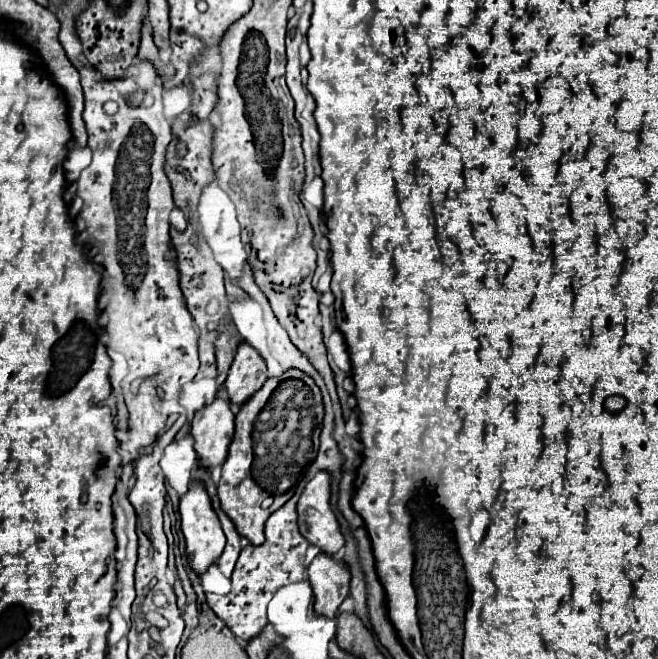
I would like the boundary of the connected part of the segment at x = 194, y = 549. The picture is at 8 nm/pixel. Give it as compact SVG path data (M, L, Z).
M201 482L193 484L191 490L187 490L187 494L181 498L179 514L181 514L181 532L185 536L185 550L187 550L189 566L197 576L203 576L207 572L207 568L219 560L221 550L225 548L225 534L219 526L217 514L213 512L211 500Z

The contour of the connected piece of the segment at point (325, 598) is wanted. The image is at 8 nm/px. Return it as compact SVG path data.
M319 554L307 568L315 602L313 608L319 616L335 618L339 604L349 596L349 570L333 556Z

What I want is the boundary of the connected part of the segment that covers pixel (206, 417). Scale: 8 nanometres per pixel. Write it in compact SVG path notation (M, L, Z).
M215 398L213 404L199 410L191 422L197 460L209 472L227 458L227 448L233 438L233 410L229 406L227 400Z

